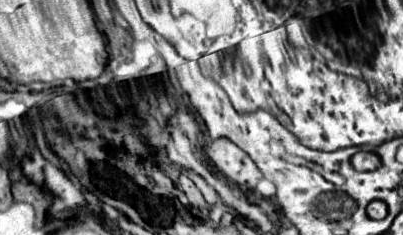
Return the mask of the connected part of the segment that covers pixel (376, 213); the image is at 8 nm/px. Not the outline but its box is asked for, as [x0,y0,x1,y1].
[367,201,387,219]

